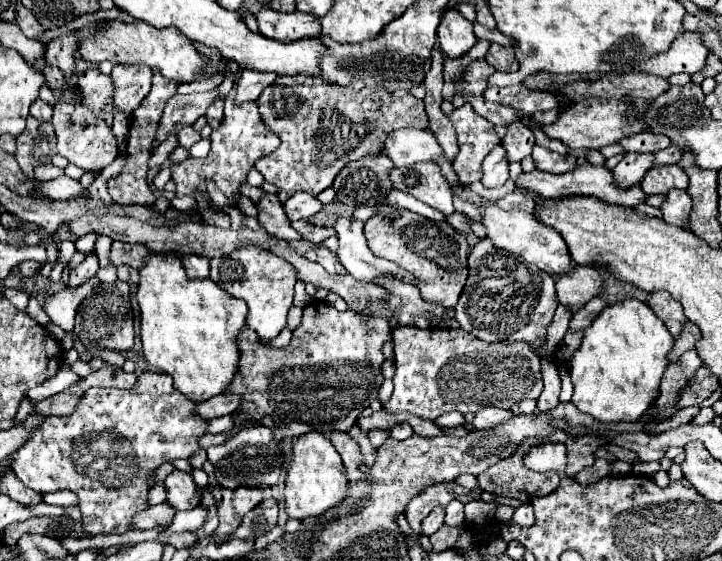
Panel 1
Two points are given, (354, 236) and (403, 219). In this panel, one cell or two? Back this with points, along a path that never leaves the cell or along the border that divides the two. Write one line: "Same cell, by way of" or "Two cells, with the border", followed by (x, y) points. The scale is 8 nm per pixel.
Two cells, with the border (365, 223), (364, 232), (372, 254), (378, 258), (389, 260), (401, 269), (408, 271), (413, 276), (413, 283)

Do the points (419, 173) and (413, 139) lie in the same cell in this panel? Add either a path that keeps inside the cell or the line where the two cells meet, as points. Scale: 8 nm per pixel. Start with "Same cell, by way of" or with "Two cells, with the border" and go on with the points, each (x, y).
Two cells, with the border (395, 167), (410, 167), (420, 162), (429, 161), (438, 163), (441, 168), (442, 176), (444, 176), (446, 182), (448, 183), (448, 186), (451, 189)

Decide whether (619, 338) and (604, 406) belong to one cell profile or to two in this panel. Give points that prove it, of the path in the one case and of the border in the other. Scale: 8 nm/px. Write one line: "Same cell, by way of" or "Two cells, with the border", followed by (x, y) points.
Same cell, by way of (609, 372)

